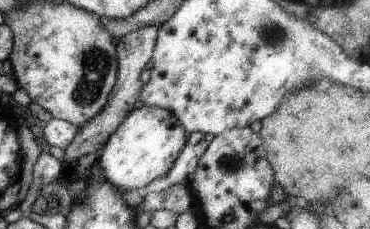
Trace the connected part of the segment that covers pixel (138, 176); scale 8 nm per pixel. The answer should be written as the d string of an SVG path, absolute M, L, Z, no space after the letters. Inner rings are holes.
M143 105L140 108L132 109L113 130L113 133L99 150L96 165L101 168L101 173L106 177L106 180L120 192L132 188L138 189L141 186L146 186L154 178L164 176L172 168L172 162L174 162L176 154L182 150L182 147L187 142L187 135L182 125L169 110Z

